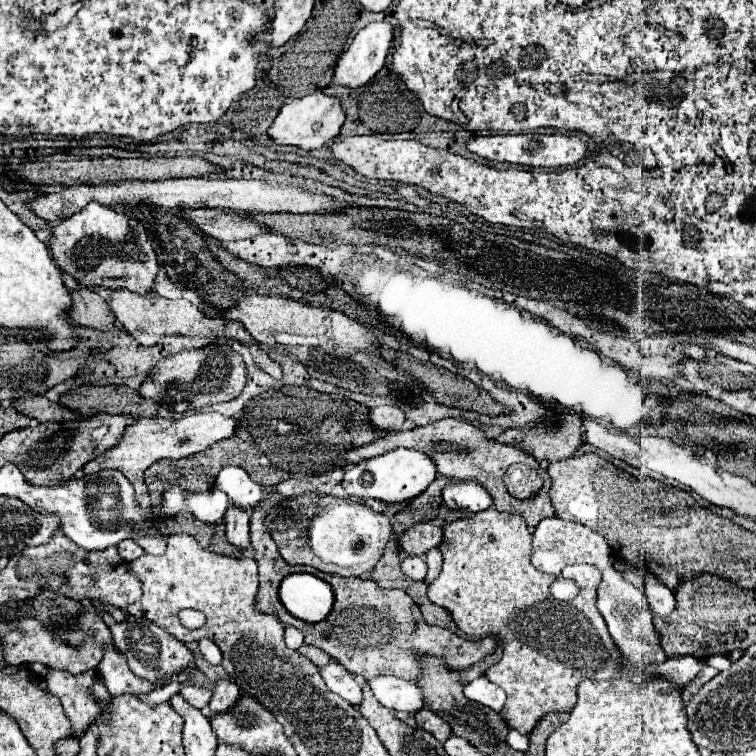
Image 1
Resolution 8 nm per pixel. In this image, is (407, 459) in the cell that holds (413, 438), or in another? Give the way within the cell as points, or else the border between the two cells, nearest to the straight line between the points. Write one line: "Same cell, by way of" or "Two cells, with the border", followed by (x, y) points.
Two cells, with the border (368, 460), (384, 455), (384, 452), (389, 452), (396, 448), (411, 448), (424, 452), (431, 459), (434, 459), (439, 475)

